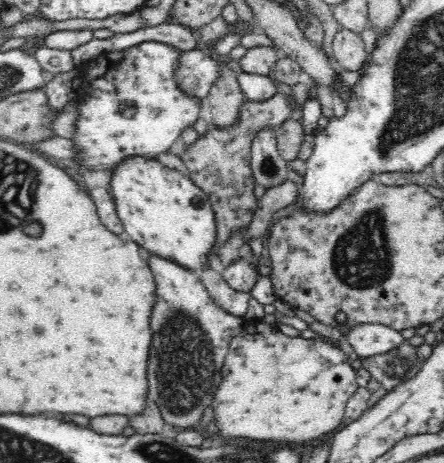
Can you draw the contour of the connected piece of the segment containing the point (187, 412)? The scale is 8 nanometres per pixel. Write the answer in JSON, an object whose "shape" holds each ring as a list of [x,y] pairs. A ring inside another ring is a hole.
{"shape":[[[143,253],[153,272],[156,298],[150,312],[150,399],[158,403],[165,422],[180,429],[193,428],[211,404],[220,382],[220,367],[228,343],[240,333],[244,320],[219,307],[192,269],[156,253]]]}

